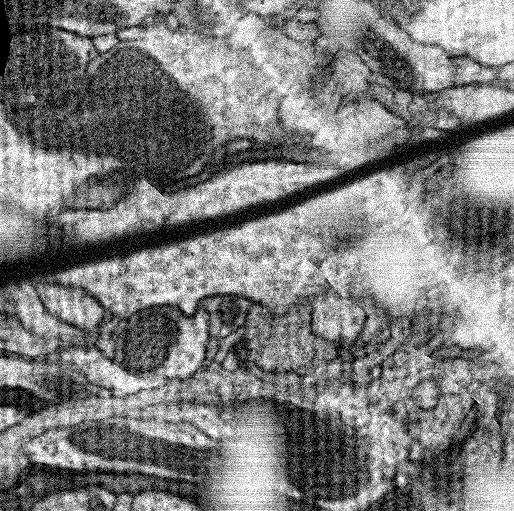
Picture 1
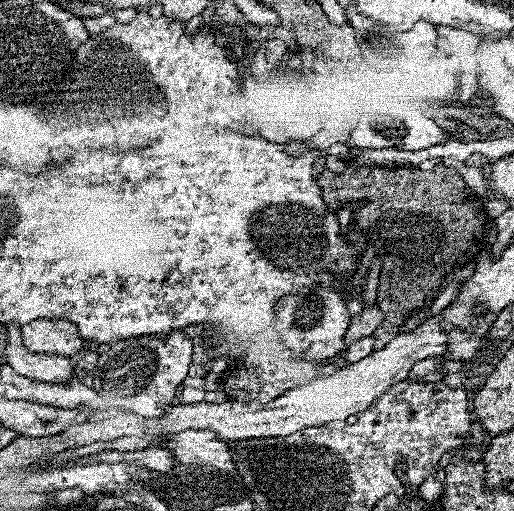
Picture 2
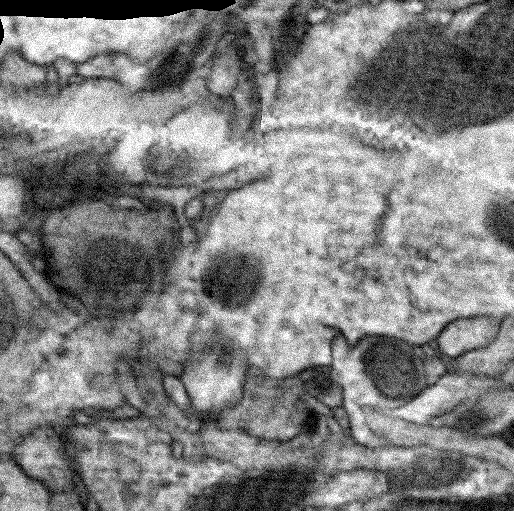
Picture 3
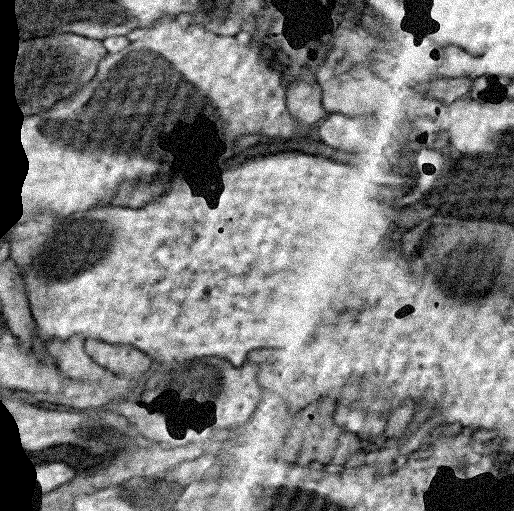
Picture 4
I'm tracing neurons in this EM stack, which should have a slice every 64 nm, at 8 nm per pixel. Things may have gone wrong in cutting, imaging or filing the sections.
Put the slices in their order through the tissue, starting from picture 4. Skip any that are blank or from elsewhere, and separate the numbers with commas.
4, 1, 3, 2

